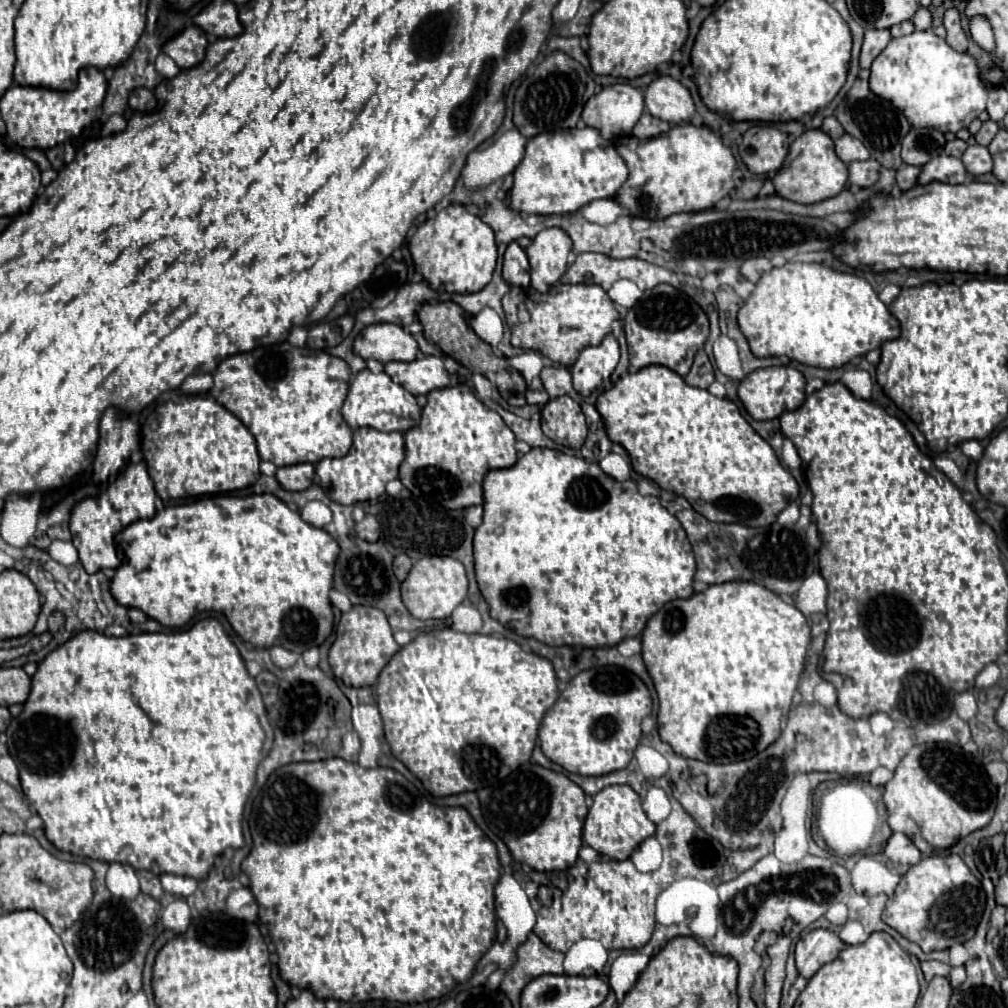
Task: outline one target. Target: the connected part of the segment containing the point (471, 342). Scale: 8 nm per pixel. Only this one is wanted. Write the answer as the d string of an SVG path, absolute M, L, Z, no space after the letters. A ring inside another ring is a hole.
M439 302L435 306L425 304L417 316L419 316L419 322L423 324L425 338L431 340L433 344L437 344L445 356L451 356L453 360L457 360L459 364L469 368L471 372L479 372L493 382L497 372L507 368L507 360L495 356L493 348L487 342L483 342L481 338L477 338L477 334L469 328L469 324L465 320L465 312L461 310L459 304L455 304L455 302Z

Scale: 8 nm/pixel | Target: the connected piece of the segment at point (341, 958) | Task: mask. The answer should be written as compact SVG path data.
M327 758L319 762L291 762L275 770L257 798L249 818L253 848L243 860L241 870L249 876L249 888L259 904L259 920L267 924L271 942L279 956L281 978L293 986L341 986L341 990L313 990L321 1000L335 998L343 1002L393 1000L393 1002L427 1002L449 994L457 984L467 982L479 958L495 940L495 884L501 876L497 846L481 832L465 808L435 806L427 800L403 798L403 774L393 768L363 768L343 758Z

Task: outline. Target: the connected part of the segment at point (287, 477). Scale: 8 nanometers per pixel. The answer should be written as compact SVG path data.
M309 462L283 466L275 476L285 490L307 490L315 482L315 466Z

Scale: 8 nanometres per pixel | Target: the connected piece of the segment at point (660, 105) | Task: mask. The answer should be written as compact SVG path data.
M671 76L655 78L643 96L649 114L669 124L685 124L695 114L695 104L689 90Z

